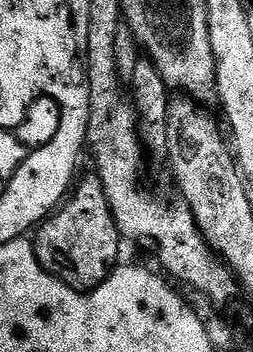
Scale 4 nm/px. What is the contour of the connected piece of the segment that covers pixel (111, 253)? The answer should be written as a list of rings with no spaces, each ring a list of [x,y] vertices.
[[[94,174],[82,176],[78,177],[62,207],[38,225],[33,243],[37,258],[46,272],[71,288],[90,290],[105,283],[120,263],[121,237],[109,206],[109,198],[105,198],[105,186],[101,186],[101,178]]]

